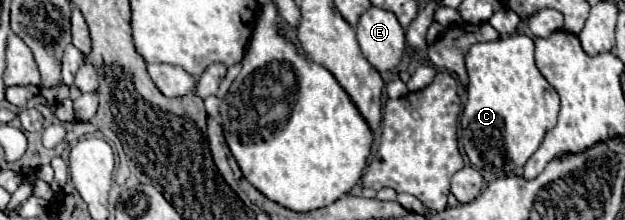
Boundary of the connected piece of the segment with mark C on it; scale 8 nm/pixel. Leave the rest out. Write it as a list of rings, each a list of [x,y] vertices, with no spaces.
[[[508,35],[492,43],[476,43],[466,53],[468,71],[468,105],[462,113],[462,147],[470,163],[480,171],[490,171],[496,175],[516,173],[530,155],[540,147],[544,135],[556,125],[560,99],[554,87],[542,77],[534,65],[534,41],[528,35]]]

